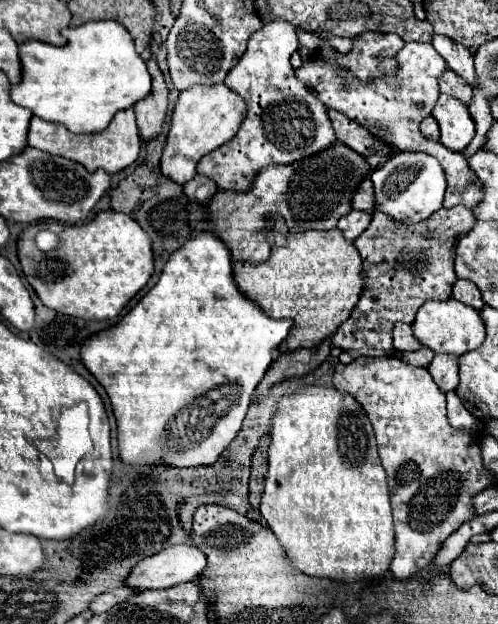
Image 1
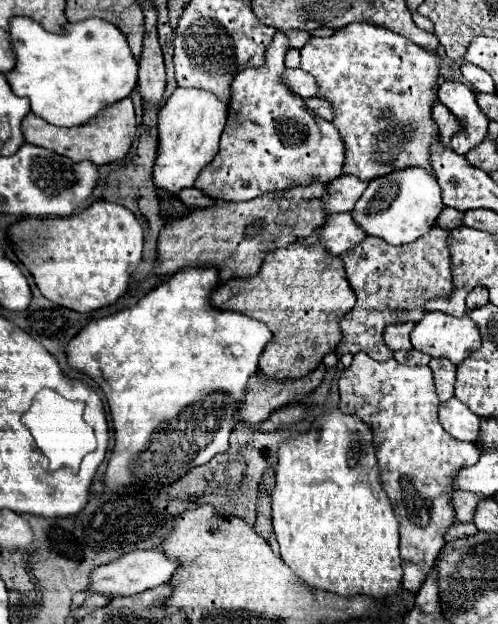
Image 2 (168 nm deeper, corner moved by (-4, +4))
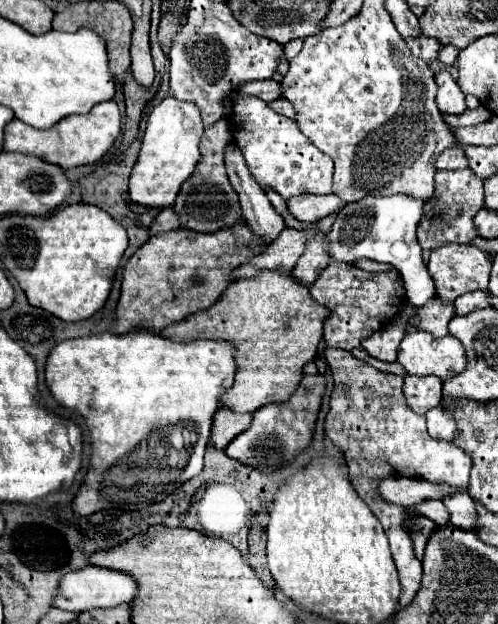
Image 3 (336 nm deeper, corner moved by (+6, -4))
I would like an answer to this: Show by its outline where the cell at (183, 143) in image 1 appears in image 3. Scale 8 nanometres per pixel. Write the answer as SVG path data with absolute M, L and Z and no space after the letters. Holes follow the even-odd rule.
M174 97L162 99L154 107L146 123L146 135L142 139L138 159L130 173L130 199L150 209L172 207L180 185L192 175L196 163L200 161L198 143L202 133L204 125L200 119L200 111L198 107L194 107L194 103L178 101Z

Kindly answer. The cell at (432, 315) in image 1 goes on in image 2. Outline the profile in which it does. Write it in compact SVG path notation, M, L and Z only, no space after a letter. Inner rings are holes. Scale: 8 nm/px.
M428 311L428 313L414 325L412 345L414 345L414 349L418 349L418 351L422 351L422 353L428 353L430 357L446 357L446 359L452 359L454 365L458 365L458 363L462 363L472 351L480 349L482 339L480 339L480 333L478 333L476 323L472 323L472 319L470 319L468 315L454 317L454 315L448 315L448 313L442 313L442 311Z

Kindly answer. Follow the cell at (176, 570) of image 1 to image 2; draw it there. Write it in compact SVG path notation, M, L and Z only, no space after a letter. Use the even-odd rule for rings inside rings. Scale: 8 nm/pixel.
M150 549L150 551L132 551L132 553L126 553L102 567L98 567L94 573L92 573L92 585L84 591L84 593L78 593L74 599L86 599L88 593L104 593L104 595L110 595L110 597L118 597L118 595L134 595L134 593L142 593L150 587L156 587L156 585L162 585L162 583L168 583L172 579L172 575L176 573L178 569L178 559L172 559L168 555L164 555L162 551L158 549Z

